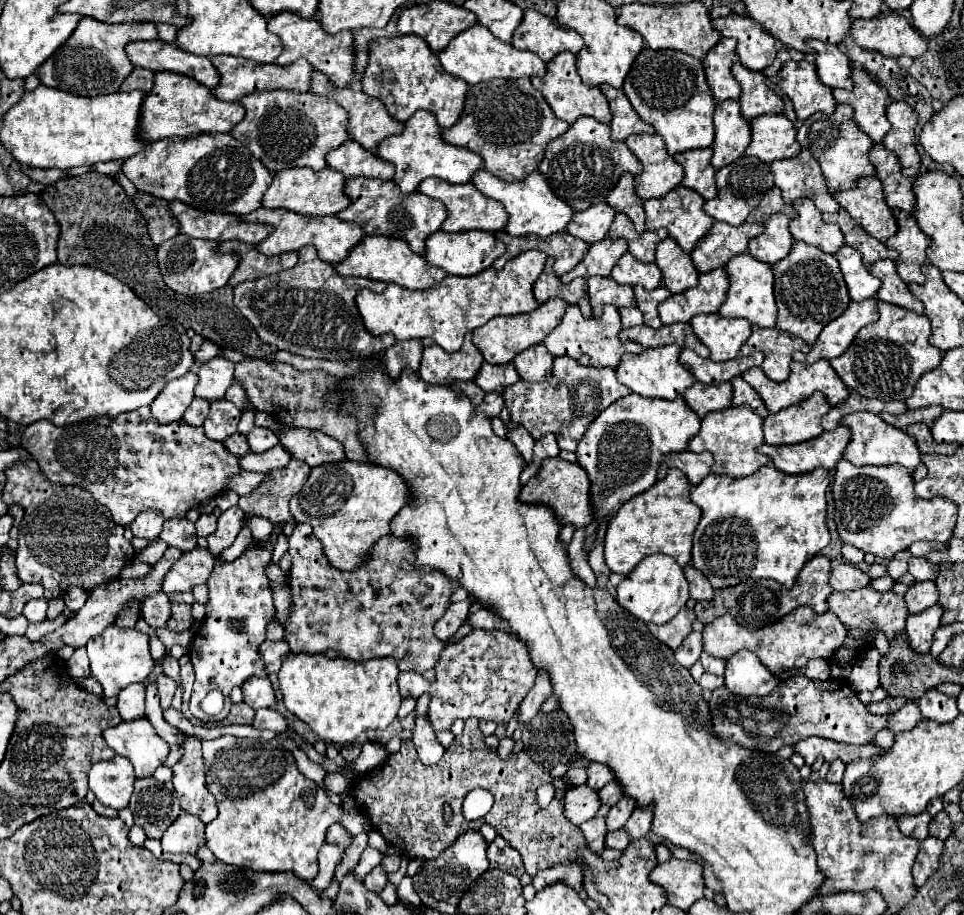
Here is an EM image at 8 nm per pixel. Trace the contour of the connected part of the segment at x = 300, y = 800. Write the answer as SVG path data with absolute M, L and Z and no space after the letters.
M277 738L203 740L203 760L207 788L219 808L219 816L205 826L205 840L215 858L225 864L267 872L289 870L309 882L319 872L317 854L325 844L327 828L339 821L346 822L349 831L359 828L355 827L359 814L356 819L335 806L319 784L299 772L293 754Z

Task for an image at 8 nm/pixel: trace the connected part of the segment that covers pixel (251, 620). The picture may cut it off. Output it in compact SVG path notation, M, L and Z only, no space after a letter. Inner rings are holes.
M275 524L267 542L259 542L253 538L255 544L253 546L249 544L249 548L231 562L225 562L221 560L221 556L217 556L215 570L211 572L207 580L209 600L205 602L205 608L207 608L205 620L197 628L189 648L189 658L195 668L195 686L193 686L189 710L195 718L203 722L223 720L229 714L229 708L231 708L229 692L235 686L243 686L243 682L247 682L253 676L261 676L261 678L269 676L263 666L263 658L259 654L259 646L265 642L267 626L273 622L273 616L275 616L273 590L265 574L265 568L271 562L273 546L277 538L281 536L281 532L283 532L283 524ZM213 688L223 690L225 710L219 716L209 718L201 710L201 702Z

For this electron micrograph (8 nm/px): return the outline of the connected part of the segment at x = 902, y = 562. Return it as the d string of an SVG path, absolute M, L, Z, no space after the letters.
M903 550L903 554L895 554L887 564L887 576L899 580L907 572L907 562L909 562L909 550Z

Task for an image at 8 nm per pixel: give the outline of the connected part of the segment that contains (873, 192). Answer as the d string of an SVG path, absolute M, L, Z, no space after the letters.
M871 176L871 178L861 178L859 186L855 190L843 190L839 194L835 194L837 202L841 204L841 208L845 208L855 220L857 224L869 232L871 236L875 236L881 242L887 242L893 234L897 234L897 220L893 218L893 210L887 206L885 202L885 194L883 194L883 184L879 178Z

